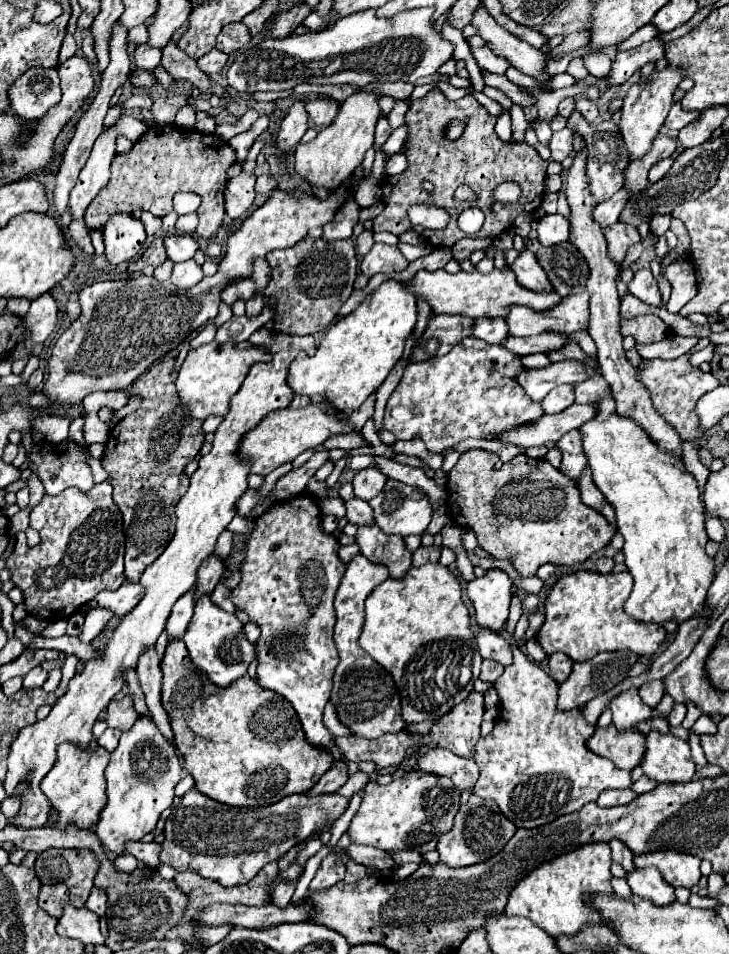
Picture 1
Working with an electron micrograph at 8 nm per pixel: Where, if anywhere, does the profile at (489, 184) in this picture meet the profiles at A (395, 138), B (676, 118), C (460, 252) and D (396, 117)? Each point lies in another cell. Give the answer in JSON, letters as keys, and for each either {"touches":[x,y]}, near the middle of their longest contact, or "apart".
{"A":{"touches":[406,137]},"B":"apart","C":{"touches":[472,238]},"D":{"touches":[405,113]}}

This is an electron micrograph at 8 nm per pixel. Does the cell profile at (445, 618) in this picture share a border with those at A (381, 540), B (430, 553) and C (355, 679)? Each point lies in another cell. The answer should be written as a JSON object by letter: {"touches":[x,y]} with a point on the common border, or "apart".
{"A":{"touches":[402,577]},"B":{"touches":[425,564]},"C":{"touches":[372,657]}}

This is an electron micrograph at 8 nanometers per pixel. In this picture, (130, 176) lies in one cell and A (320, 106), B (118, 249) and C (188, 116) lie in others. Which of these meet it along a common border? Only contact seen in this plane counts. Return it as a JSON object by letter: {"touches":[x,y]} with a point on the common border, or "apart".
{"A":"apart","B":{"touches":[113,214]},"C":{"touches":[178,127]}}

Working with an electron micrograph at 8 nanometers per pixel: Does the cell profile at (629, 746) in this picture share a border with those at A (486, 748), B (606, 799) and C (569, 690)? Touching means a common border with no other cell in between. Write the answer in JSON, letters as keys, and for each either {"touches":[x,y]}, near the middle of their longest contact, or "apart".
{"A":{"touches":[604,756]},"B":"apart","C":"apart"}

